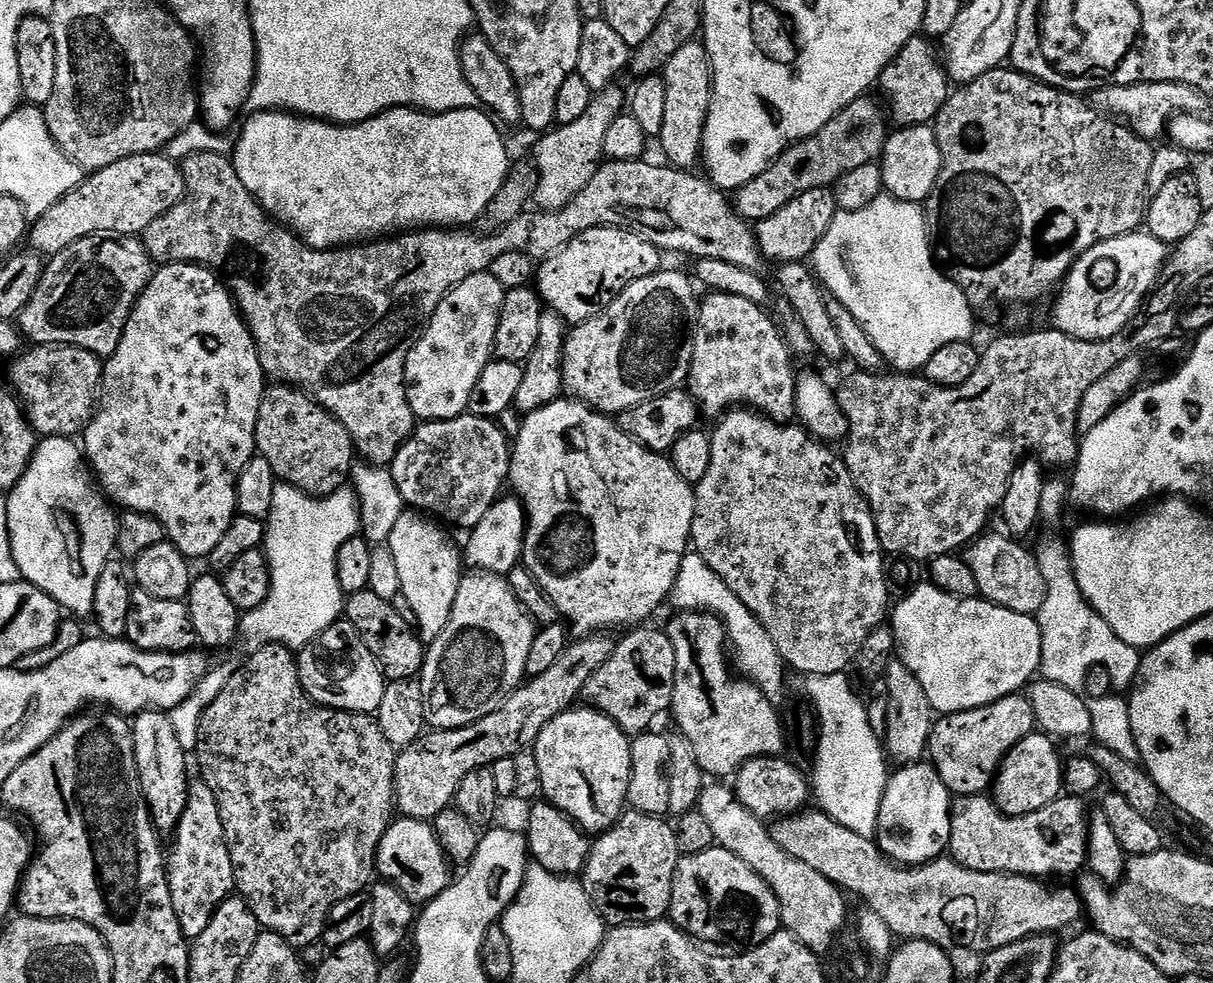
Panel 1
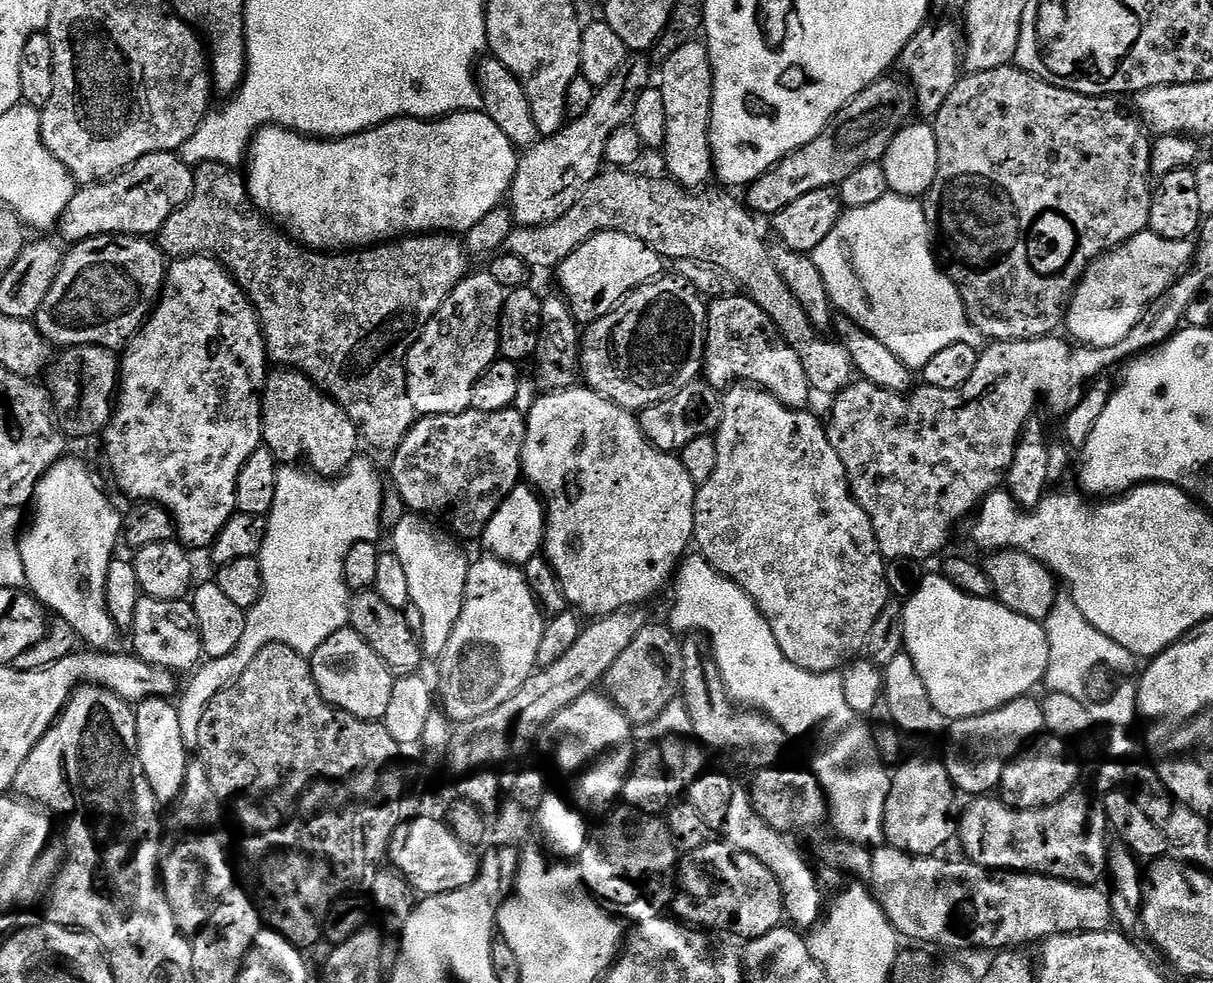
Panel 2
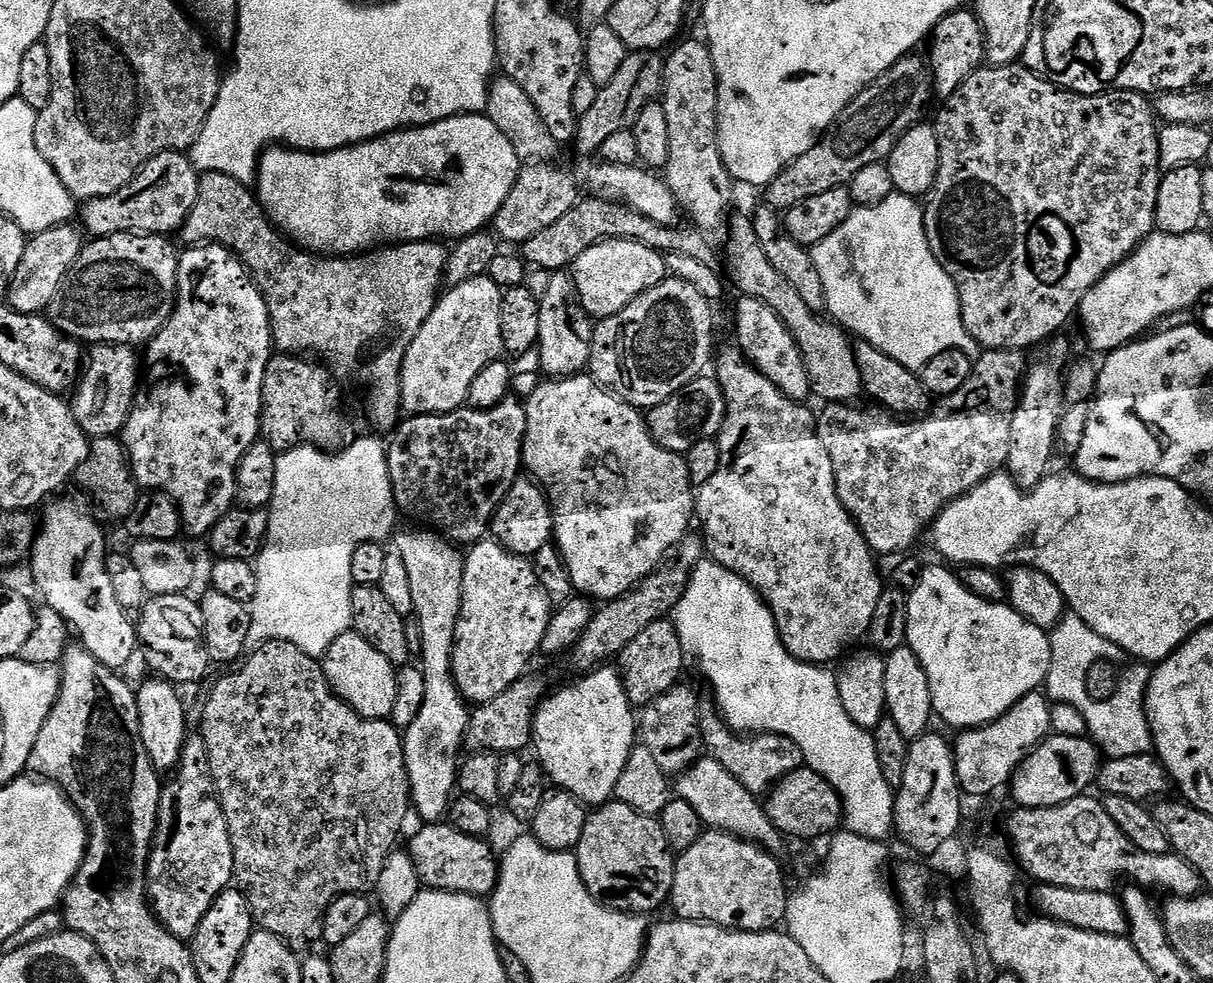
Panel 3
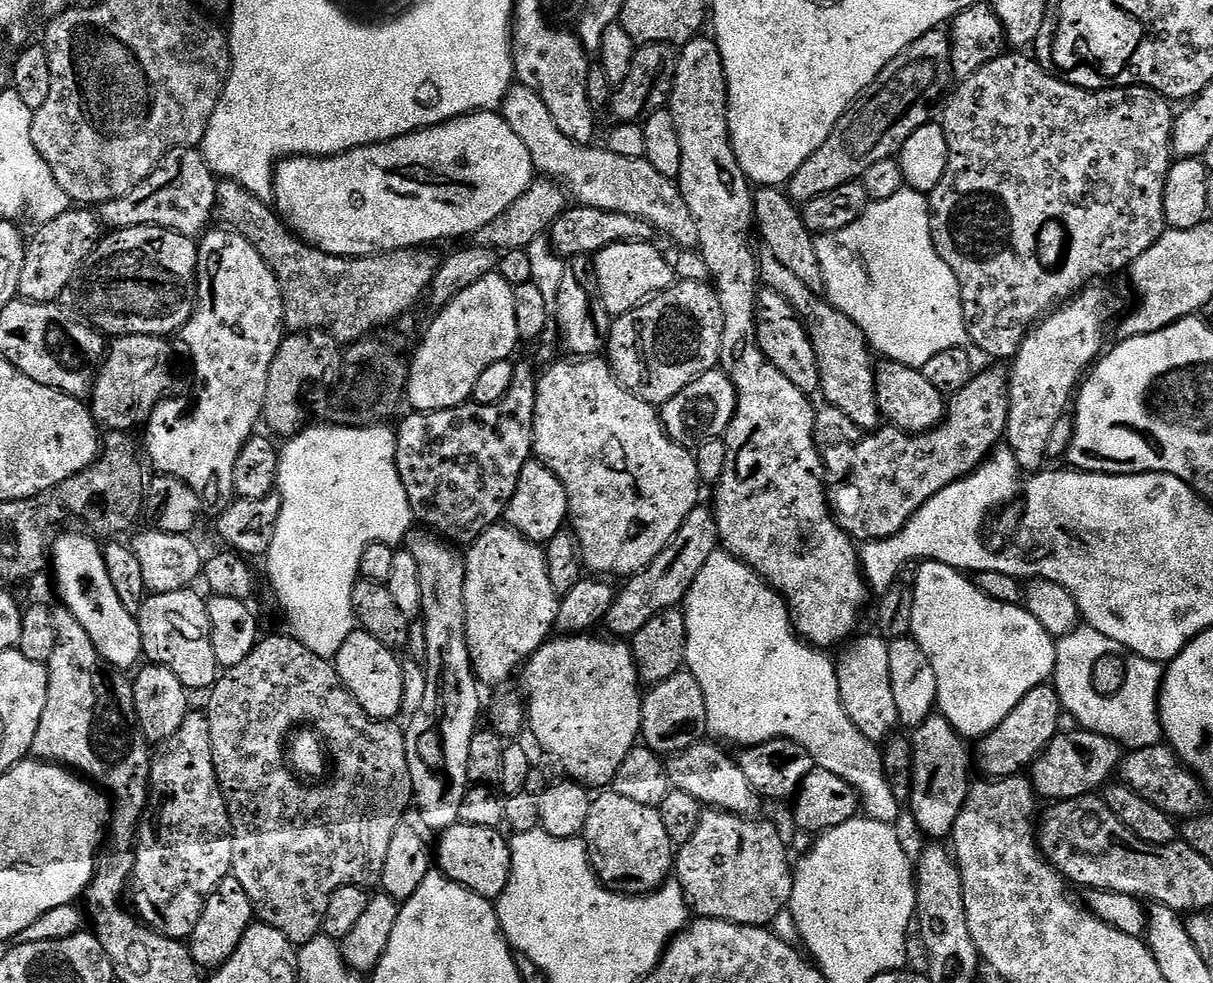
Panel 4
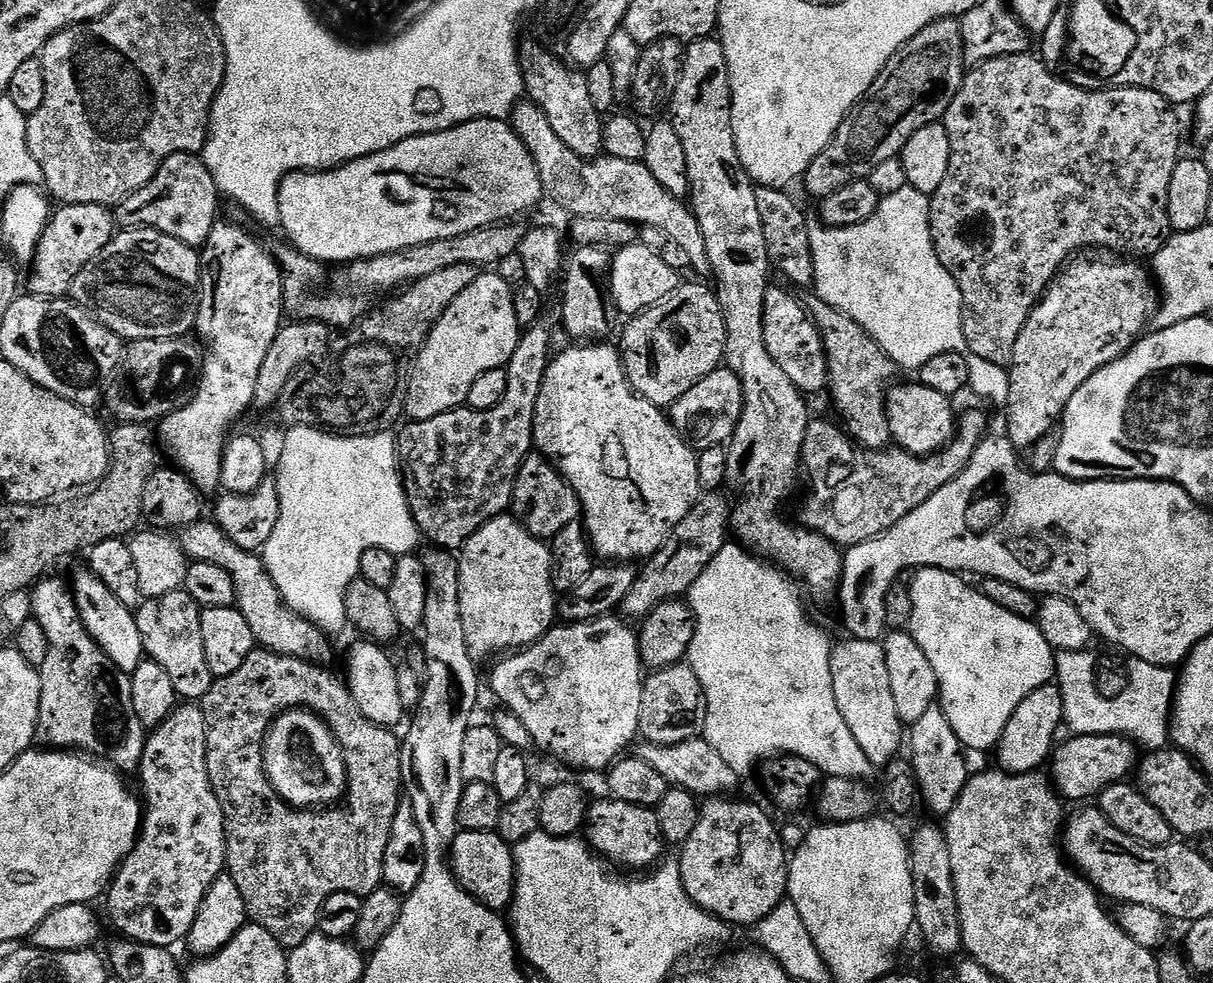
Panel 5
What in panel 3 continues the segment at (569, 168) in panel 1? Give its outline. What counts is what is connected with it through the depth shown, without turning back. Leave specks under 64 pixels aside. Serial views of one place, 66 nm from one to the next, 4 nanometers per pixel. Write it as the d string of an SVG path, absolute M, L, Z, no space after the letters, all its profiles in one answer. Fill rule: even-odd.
M629 51L610 82L601 87L598 98L594 98L594 106L590 106L590 110L579 117L574 147L582 155L595 157L606 138L631 129L645 106L661 95L664 87L664 62L665 57L659 51ZM532 162L521 167L518 178L506 194L506 202L498 210L494 221L494 232L501 241L523 246L534 234L542 234L546 226L554 226L562 214L566 214L578 203L576 180L568 172L559 172L552 162Z

